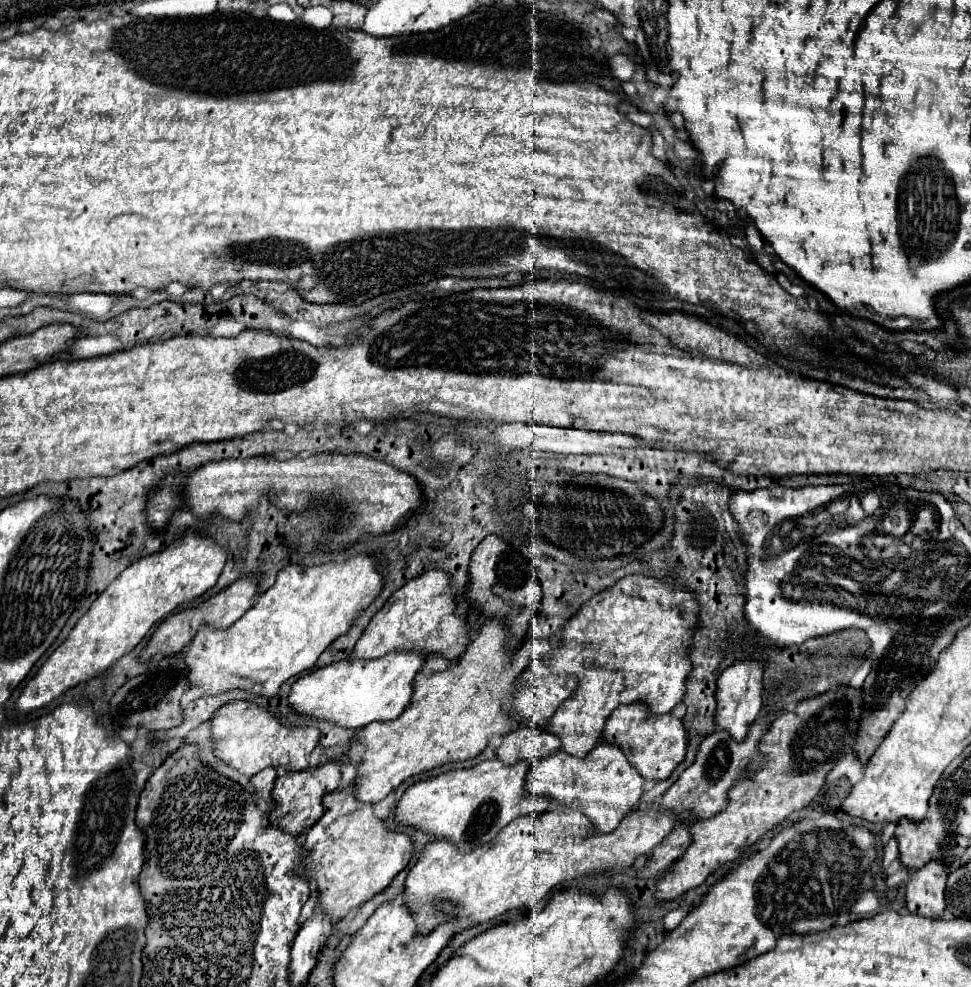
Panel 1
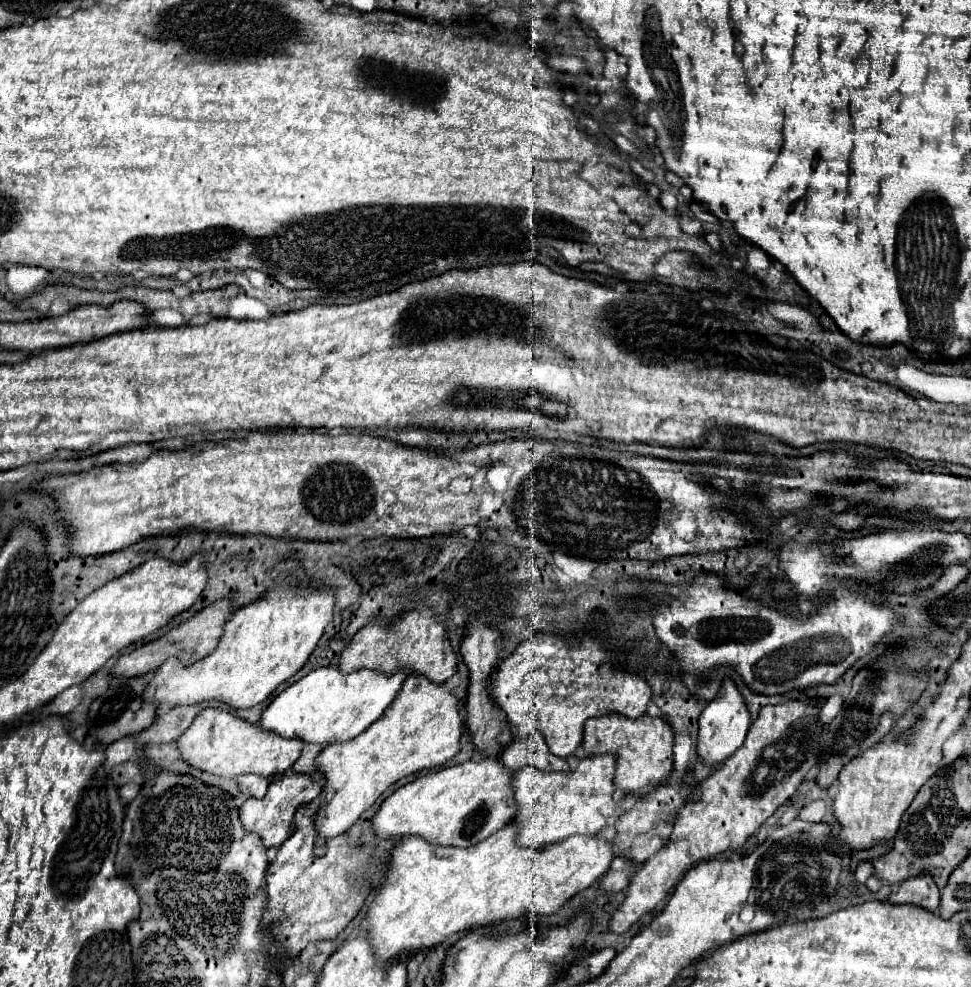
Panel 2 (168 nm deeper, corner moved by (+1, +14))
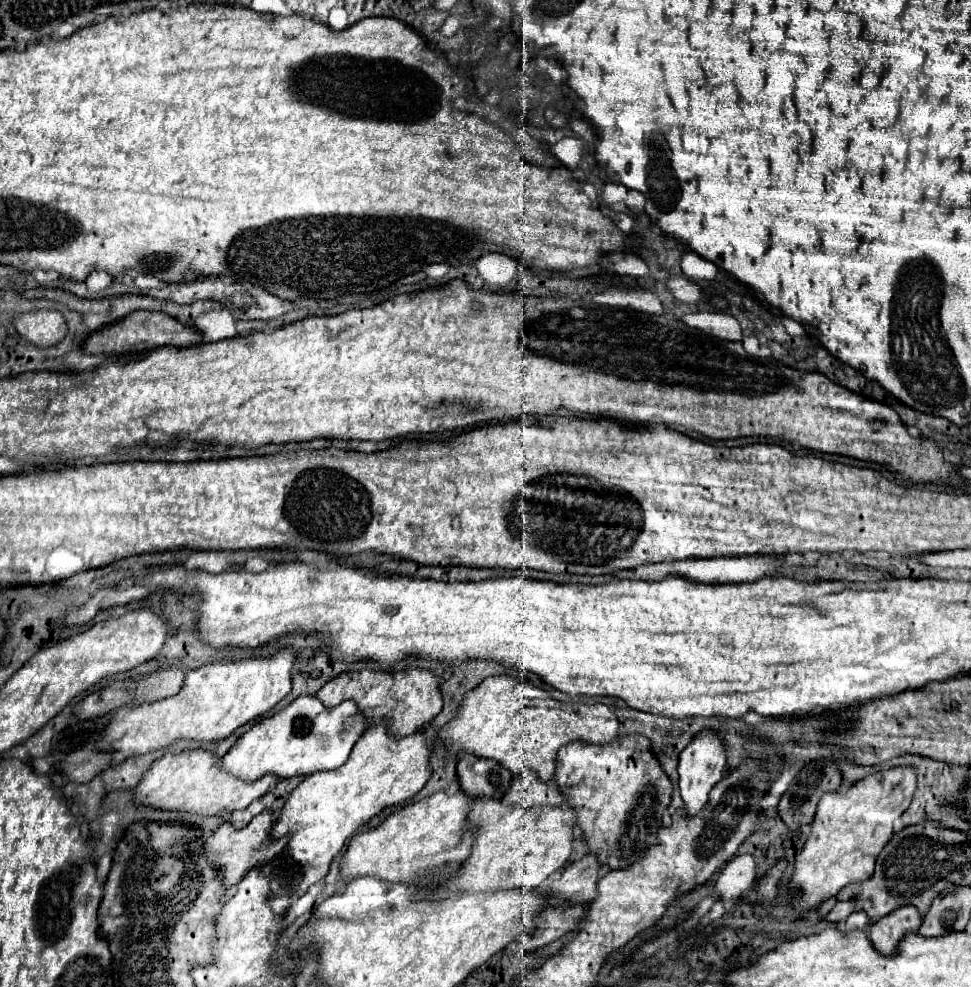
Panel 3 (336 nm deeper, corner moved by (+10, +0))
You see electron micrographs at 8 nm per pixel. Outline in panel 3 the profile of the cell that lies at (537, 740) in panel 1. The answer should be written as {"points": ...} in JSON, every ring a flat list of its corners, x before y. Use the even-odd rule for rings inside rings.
{"points":[[536,772,514,776,506,800,516,802,516,798,526,806,560,806,564,802,560,788,556,788,552,782,542,782]]}

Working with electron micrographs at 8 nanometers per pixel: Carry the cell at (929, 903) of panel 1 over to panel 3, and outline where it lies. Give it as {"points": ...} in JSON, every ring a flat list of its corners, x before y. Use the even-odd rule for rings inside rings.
{"points":[[904,906,904,908,898,908,896,912,890,912,888,916,880,918,878,922,874,922,868,932,870,932,870,940,878,952,894,954,896,944,900,942,900,936,904,936,908,932,918,932,920,924,922,924,920,912,916,912,916,908,912,908,912,906]]}

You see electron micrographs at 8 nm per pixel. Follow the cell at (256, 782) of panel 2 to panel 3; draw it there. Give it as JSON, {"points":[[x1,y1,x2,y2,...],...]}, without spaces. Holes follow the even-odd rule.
{"points":[[236,810,236,812,230,812,230,814,226,814,224,816,224,820,228,820,228,822,232,822,234,826,246,826,250,820,252,820,252,814,248,812,248,810]]}

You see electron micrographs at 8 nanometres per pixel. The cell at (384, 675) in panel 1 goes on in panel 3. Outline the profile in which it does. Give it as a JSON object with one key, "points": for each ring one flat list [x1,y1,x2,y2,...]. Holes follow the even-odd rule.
{"points":[[298,696,274,716,262,718,244,732,222,758,222,764,242,780,256,780,264,774,290,778,298,774,308,776,318,770,334,770,348,760,352,746,364,734,368,724,368,718,360,714,358,704,352,700,326,708,316,696]]}

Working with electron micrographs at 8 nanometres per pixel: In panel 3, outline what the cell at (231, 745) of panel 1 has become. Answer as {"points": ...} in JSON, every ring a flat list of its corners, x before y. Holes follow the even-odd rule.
{"points":[[188,748,180,752,168,752,158,758,152,768,144,774,142,782,136,786,136,800,162,810,188,810,206,816,224,814,234,810,244,810,256,798,262,798,276,786,276,776,262,776,248,784,246,780,236,780,230,772,224,772,222,758,208,748]]}

